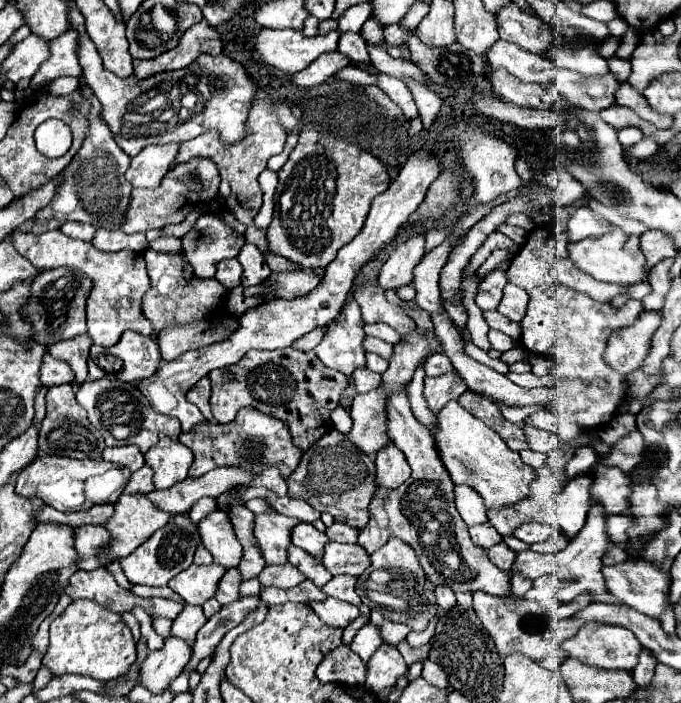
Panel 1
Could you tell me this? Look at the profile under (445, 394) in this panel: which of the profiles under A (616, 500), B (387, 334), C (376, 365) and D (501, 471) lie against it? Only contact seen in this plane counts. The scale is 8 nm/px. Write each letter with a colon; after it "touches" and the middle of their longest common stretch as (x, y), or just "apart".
A: apart
B: apart
C: apart
D: touches (444, 405)

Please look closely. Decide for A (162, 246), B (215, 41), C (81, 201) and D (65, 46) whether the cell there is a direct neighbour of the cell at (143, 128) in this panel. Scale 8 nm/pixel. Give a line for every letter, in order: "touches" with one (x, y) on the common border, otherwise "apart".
A: apart
B: touches (159, 72)
C: touches (103, 120)
D: touches (77, 51)

